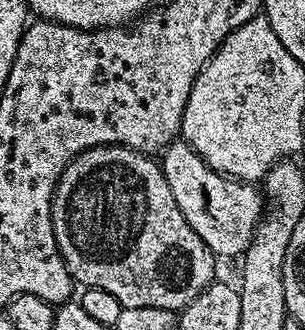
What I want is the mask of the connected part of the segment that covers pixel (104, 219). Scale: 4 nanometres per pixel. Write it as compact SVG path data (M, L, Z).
M92 147L69 162L53 194L53 228L74 284L103 289L111 293L122 308L154 307L180 313L214 282L216 276L213 274L217 271L218 260L213 251L203 245L199 233L187 225L187 217L179 213L179 205L175 205L171 185L167 185L160 162L152 154L130 147Z

